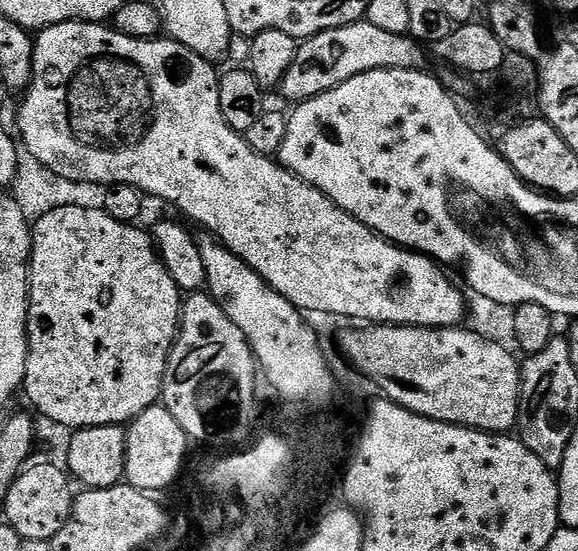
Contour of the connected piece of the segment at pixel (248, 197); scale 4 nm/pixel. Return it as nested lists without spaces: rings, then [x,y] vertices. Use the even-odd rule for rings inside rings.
[[[61,23],[51,27],[43,27],[37,32],[34,41],[34,72],[30,74],[30,86],[21,96],[22,104],[18,107],[18,131],[22,134],[21,146],[25,154],[58,174],[74,182],[96,182],[107,185],[119,183],[134,187],[143,196],[155,195],[166,203],[171,203],[178,211],[183,211],[194,223],[202,226],[203,232],[215,236],[236,257],[243,259],[276,293],[280,293],[293,306],[303,313],[323,311],[326,315],[347,315],[350,319],[366,319],[370,325],[401,325],[404,327],[457,327],[467,318],[468,299],[461,295],[450,284],[443,268],[429,255],[399,247],[389,239],[375,235],[370,228],[364,226],[359,219],[340,209],[320,189],[308,185],[300,177],[296,177],[289,169],[275,161],[271,156],[261,155],[252,150],[248,141],[239,132],[224,121],[224,113],[220,113],[220,78],[215,64],[204,57],[192,53],[184,45],[180,45],[169,37],[137,39],[120,33],[113,26],[101,23]]]

